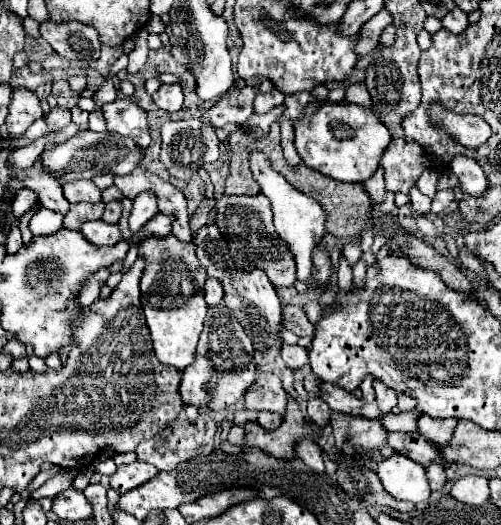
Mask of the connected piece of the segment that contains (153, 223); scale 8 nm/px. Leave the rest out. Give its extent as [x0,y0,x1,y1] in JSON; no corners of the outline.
[135,213,173,243]

